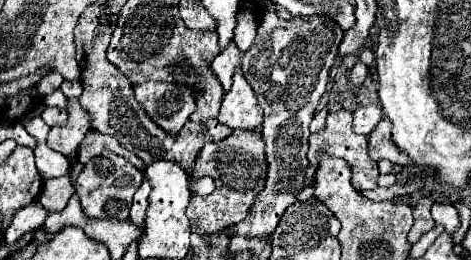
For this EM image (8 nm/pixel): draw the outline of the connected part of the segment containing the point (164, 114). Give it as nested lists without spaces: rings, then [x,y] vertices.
[[[156,81],[134,85],[134,97],[152,121],[172,135],[184,127],[196,103],[196,93],[190,87]]]

